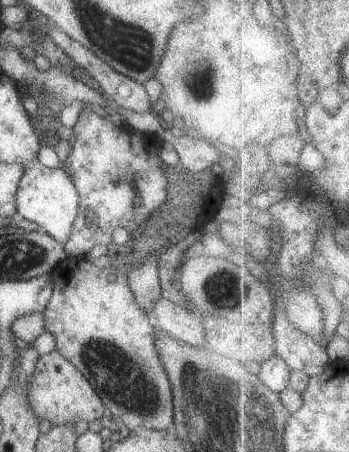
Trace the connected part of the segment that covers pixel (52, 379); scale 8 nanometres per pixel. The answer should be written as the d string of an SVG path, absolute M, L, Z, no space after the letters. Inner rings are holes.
M57 350L40 355L35 371L29 380L27 399L32 412L42 420L49 420L53 425L70 425L78 421L94 422L106 414L106 405L95 393L94 387L84 375Z

